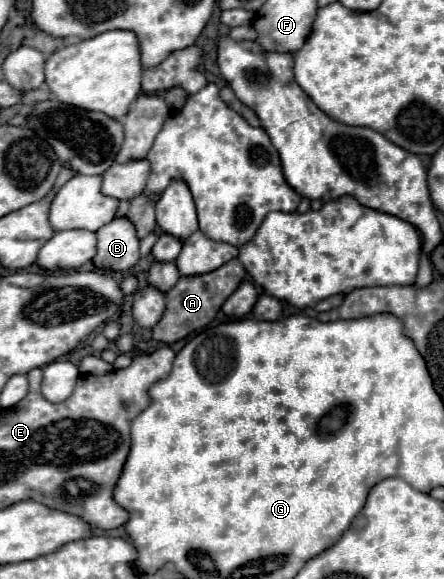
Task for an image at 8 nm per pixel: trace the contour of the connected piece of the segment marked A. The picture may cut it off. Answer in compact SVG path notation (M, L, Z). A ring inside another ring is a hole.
M237 258L229 260L221 268L207 272L207 274L197 274L197 276L181 276L179 282L167 292L167 310L153 326L153 338L165 344L173 344L191 332L207 326L215 316L221 304L233 294L233 290L243 282L245 278L245 268Z

